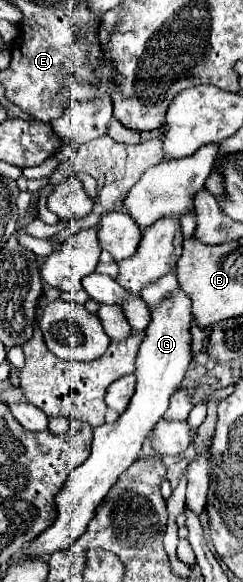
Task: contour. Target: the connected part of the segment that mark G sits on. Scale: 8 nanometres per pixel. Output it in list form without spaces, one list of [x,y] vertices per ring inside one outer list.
[[[178,289],[156,309],[152,309],[152,323],[146,331],[146,339],[142,341],[138,359],[136,359],[136,371],[134,371],[138,379],[136,393],[130,399],[128,409],[114,423],[110,425],[104,423],[94,429],[90,457],[72,471],[64,489],[56,495],[56,505],[58,505],[56,521],[30,543],[30,547],[26,549],[26,555],[48,557],[58,549],[70,547],[70,543],[76,541],[86,531],[86,525],[94,517],[98,503],[106,497],[106,493],[116,483],[116,479],[138,459],[142,441],[150,435],[152,427],[166,413],[168,399],[176,393],[192,361],[190,339],[192,339],[190,337],[190,299],[186,297],[186,293],[182,293],[182,289]]]

